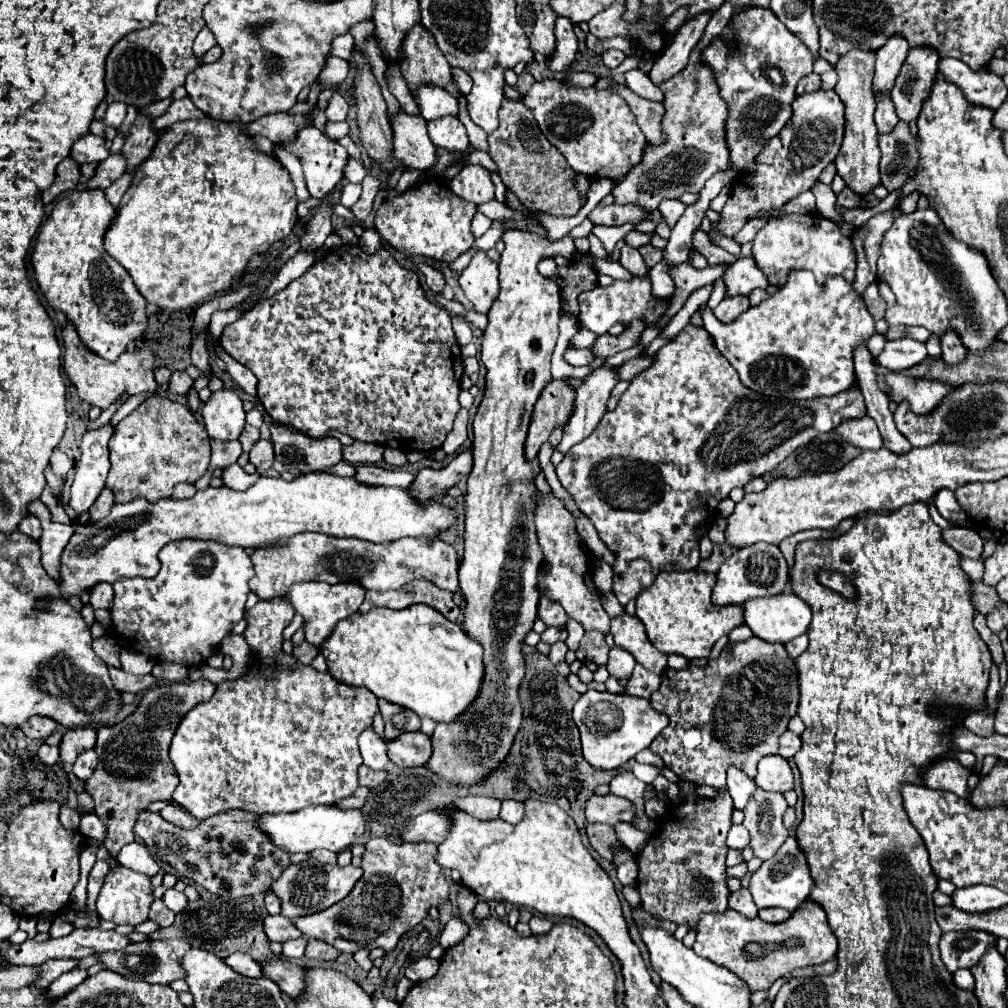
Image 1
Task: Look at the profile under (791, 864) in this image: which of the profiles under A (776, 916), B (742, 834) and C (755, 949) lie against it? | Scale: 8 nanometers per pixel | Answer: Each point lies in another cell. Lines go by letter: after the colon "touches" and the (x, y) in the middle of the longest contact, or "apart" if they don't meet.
A: touches (776, 907)
B: apart
C: touches (799, 906)

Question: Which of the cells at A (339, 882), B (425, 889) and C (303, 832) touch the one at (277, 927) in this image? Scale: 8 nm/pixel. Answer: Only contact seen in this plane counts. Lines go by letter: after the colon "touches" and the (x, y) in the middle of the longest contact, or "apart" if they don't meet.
A: touches (286, 917)
B: touches (297, 928)
C: apart

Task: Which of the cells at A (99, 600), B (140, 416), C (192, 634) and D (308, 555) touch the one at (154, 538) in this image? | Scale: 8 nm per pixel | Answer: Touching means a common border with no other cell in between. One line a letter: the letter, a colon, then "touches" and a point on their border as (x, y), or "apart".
A: touches (100, 583)
B: touches (144, 498)
C: touches (174, 541)
D: touches (359, 538)

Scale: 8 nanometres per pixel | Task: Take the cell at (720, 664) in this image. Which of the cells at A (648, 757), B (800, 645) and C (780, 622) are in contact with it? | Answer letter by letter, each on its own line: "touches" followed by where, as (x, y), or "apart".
A: touches (657, 755)
B: touches (788, 653)
C: touches (769, 641)

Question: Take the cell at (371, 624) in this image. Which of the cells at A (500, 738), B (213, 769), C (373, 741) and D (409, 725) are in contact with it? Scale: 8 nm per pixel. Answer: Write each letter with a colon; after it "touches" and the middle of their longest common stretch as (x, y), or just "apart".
A: touches (481, 678)
B: touches (352, 685)
C: apart
D: touches (401, 705)

